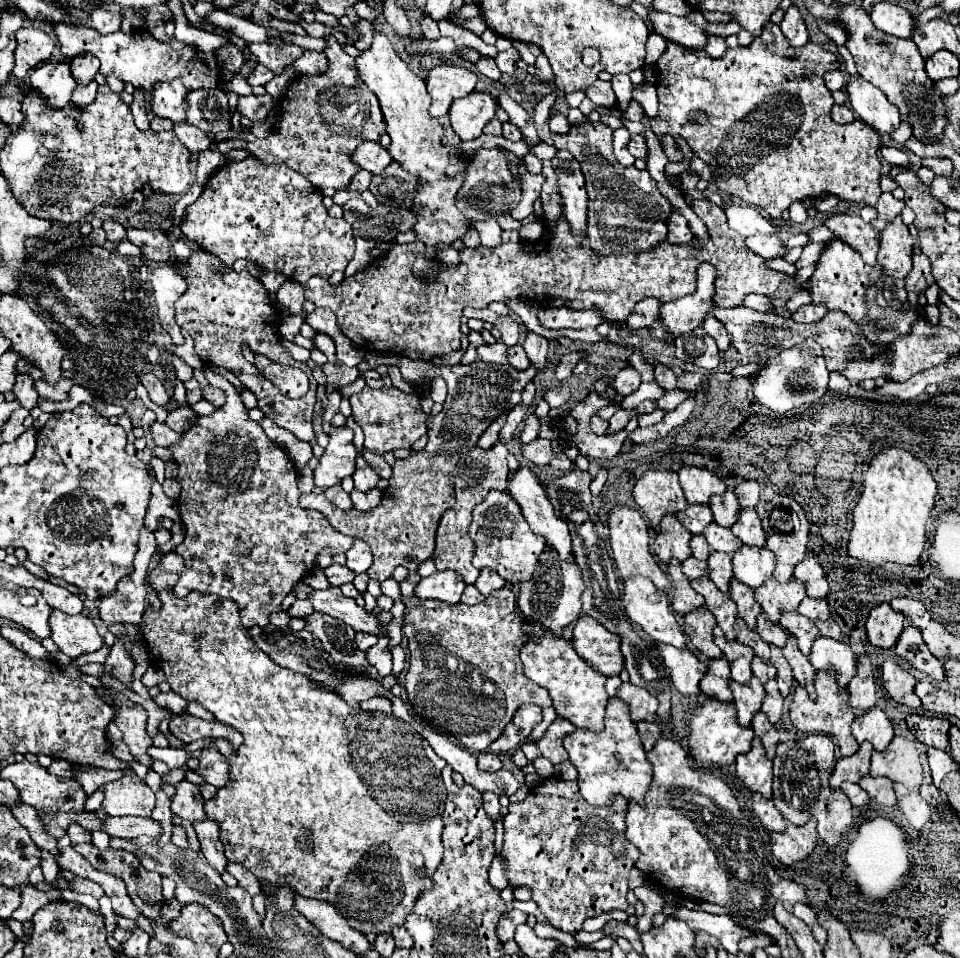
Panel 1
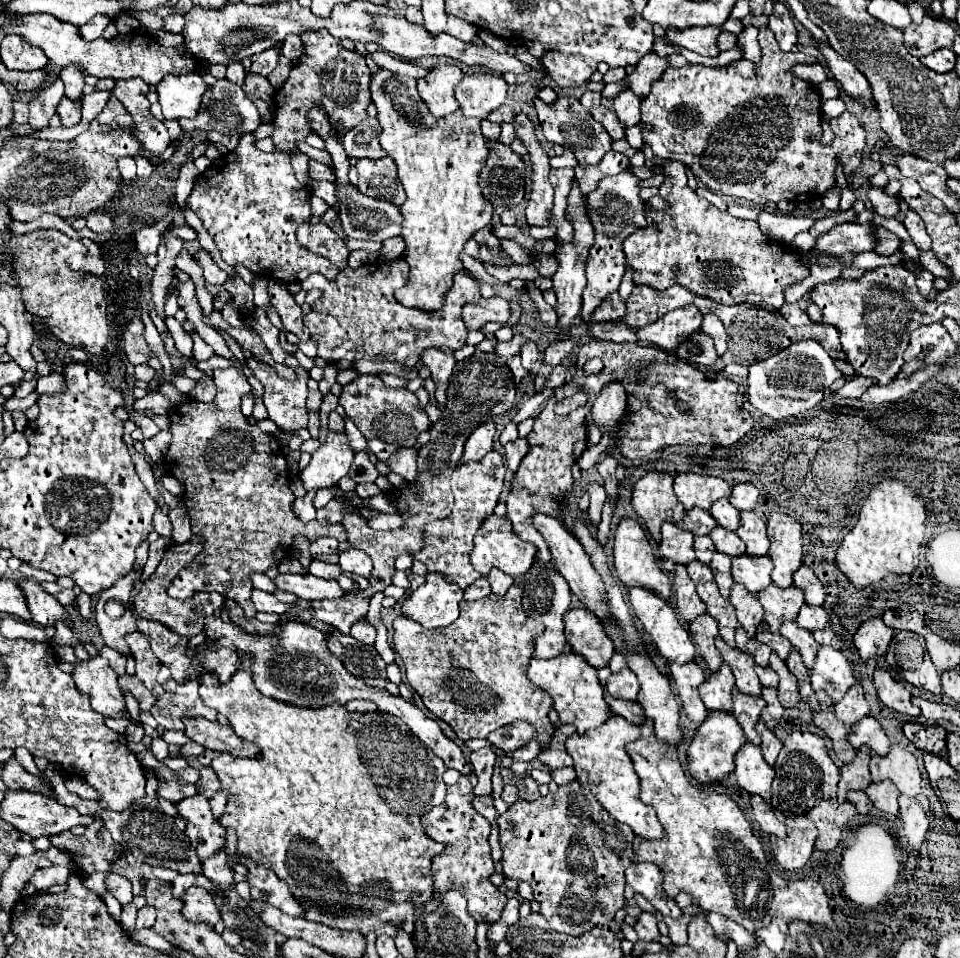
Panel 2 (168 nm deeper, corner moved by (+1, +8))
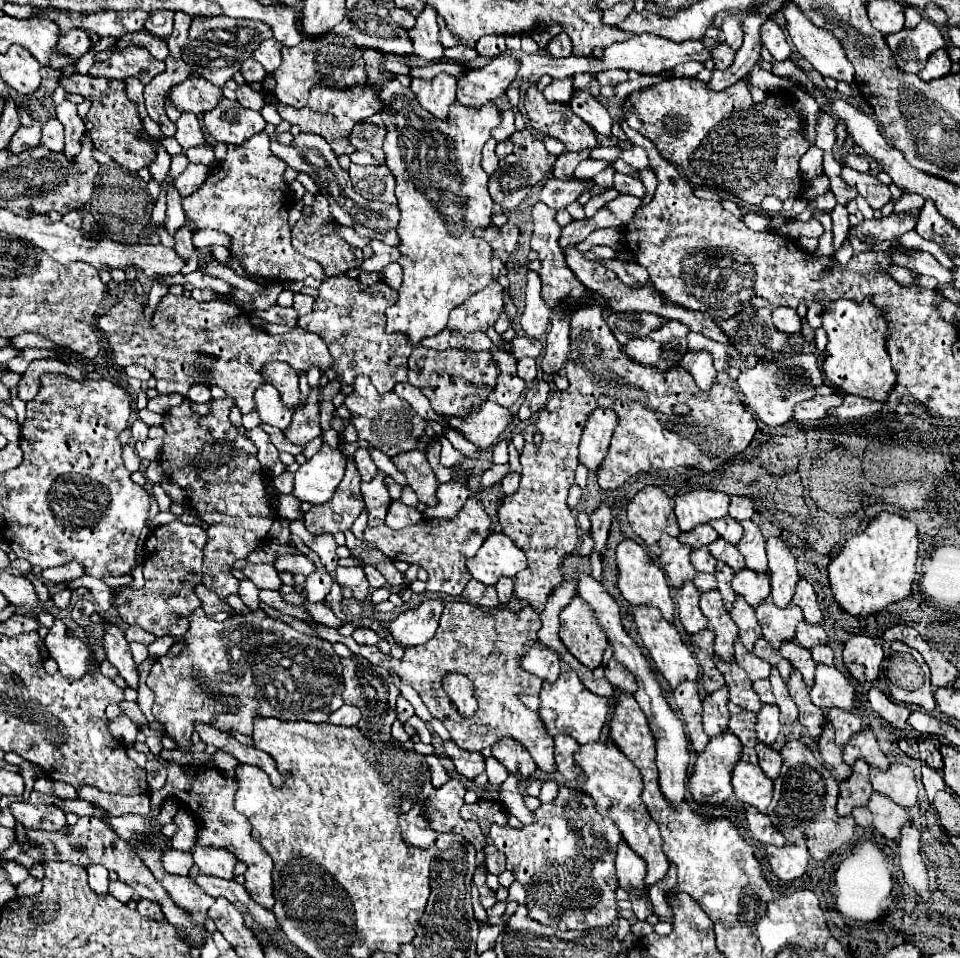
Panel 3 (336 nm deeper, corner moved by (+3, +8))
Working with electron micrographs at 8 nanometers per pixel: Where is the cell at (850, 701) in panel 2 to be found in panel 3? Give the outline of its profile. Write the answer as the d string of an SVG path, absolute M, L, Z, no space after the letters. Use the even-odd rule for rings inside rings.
M830 709L826 717L836 729L836 745L844 747L854 733L862 729L862 721L856 713L842 713L842 709Z

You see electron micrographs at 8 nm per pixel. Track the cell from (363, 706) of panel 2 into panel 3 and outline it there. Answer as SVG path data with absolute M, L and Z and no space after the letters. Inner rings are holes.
M342 705L338 711L334 711L328 719L332 725L344 725L344 727L354 727L360 721L360 713L358 709L354 709L354 705Z

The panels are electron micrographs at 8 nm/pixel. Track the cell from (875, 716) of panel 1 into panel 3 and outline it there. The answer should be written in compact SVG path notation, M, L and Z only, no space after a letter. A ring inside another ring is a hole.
M862 729L860 733L856 733L850 739L850 743L844 747L844 763L846 765L854 765L854 761L858 761L858 759L864 759L868 765L872 765L880 771L886 771L890 767L886 755L878 747L874 733L868 729Z

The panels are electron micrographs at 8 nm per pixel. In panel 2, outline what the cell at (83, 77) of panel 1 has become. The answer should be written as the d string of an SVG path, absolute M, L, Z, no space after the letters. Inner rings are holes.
M68 65L60 71L60 77L66 85L66 97L70 99L80 99L82 97L82 87L84 87L84 77L86 77L86 71L80 69L80 65Z

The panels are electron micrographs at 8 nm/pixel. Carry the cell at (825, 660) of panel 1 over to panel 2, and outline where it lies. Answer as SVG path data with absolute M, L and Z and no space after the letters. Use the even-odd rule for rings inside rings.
M822 645L816 655L816 663L810 669L810 679L814 691L824 689L832 701L840 701L850 685L856 683L854 671L846 655L830 645Z

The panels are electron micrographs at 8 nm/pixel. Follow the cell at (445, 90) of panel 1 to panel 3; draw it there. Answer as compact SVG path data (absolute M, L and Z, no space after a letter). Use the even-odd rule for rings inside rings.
M440 73L430 81L412 79L410 87L418 99L418 103L438 119L448 117L448 107L456 101L456 77L448 73Z

